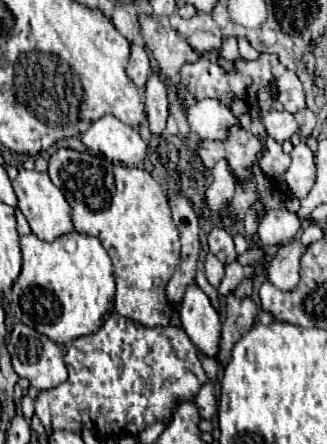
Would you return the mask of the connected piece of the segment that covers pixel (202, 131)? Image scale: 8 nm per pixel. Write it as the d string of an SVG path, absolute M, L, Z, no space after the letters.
M211 98L199 100L195 106L187 108L185 114L191 130L201 140L225 142L229 136L229 130L233 126L239 126L239 120L233 116L233 112L219 100L211 100Z

